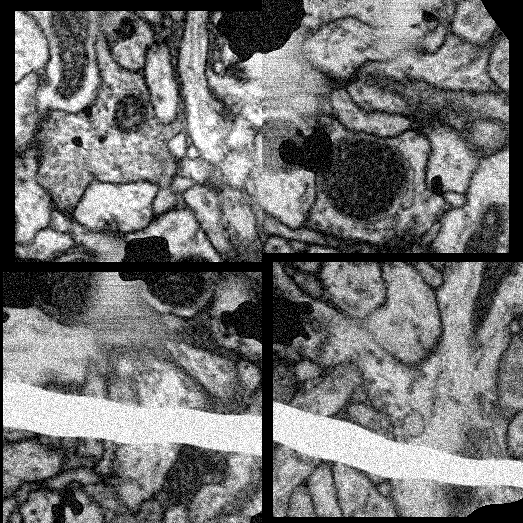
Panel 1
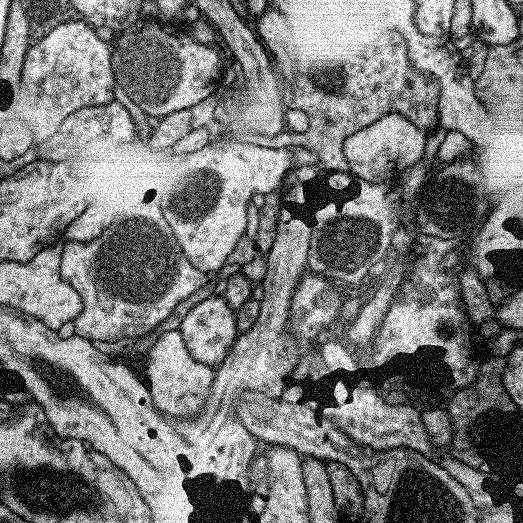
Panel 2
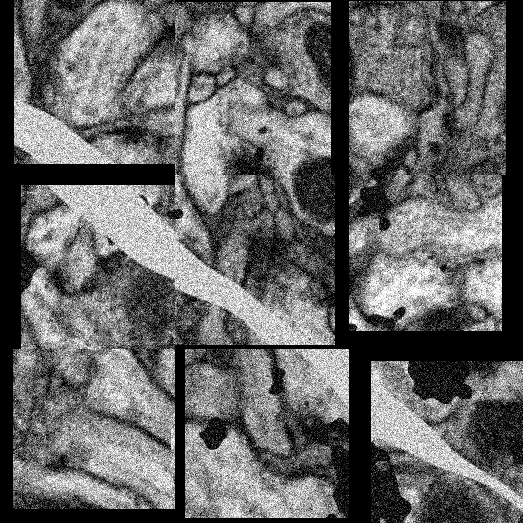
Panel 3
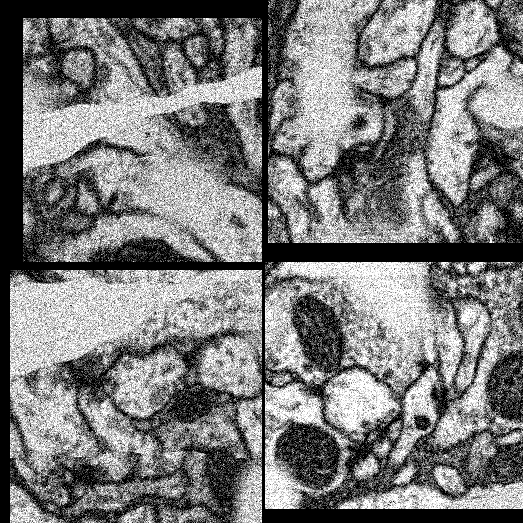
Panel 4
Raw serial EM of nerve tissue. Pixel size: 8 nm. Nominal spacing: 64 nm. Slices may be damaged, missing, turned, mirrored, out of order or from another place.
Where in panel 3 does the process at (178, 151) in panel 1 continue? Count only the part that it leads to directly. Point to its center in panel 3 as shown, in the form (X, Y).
(276, 78)

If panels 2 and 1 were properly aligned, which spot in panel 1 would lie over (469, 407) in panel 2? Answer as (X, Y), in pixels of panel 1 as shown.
(146, 515)

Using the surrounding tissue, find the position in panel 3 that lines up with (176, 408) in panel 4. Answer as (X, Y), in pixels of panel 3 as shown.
(432, 323)

